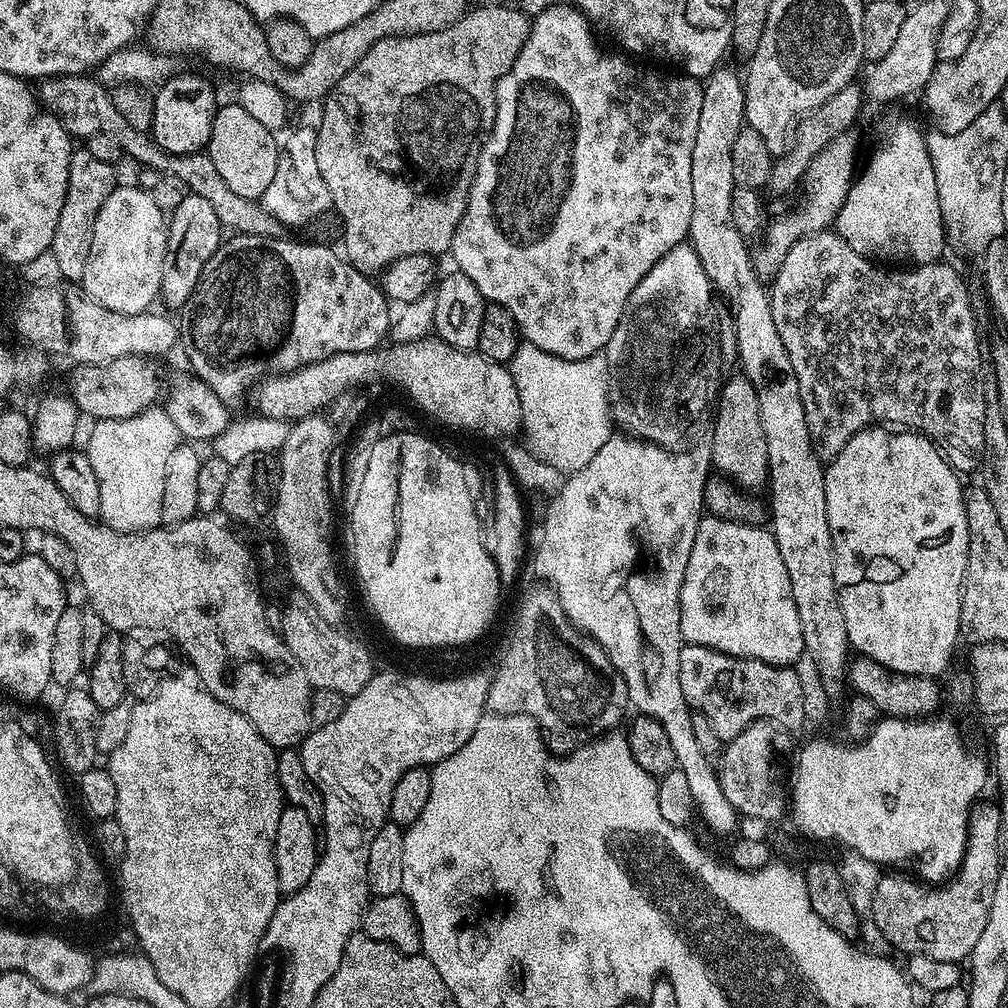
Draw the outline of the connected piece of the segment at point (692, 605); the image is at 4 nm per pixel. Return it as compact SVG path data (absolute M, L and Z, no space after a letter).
M701 515L680 586L680 639L684 644L697 644L727 656L781 666L794 665L805 653L802 622L798 622L798 606L794 606L794 590L790 590L790 574L786 574L778 542L767 527Z

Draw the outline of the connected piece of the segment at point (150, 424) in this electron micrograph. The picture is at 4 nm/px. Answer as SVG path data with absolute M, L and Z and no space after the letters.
M160 406L145 408L136 416L122 420L97 420L92 426L86 453L94 468L99 497L124 500L124 524L148 525L148 520L136 520L132 504L136 500L162 500L166 458L181 443L180 432Z

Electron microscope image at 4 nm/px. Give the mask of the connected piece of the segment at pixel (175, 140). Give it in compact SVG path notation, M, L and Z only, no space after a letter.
M182 72L173 74L163 81L155 89L156 101L153 104L151 101L150 104L150 135L158 146L170 155L186 155L201 151L210 138L218 107L216 92L206 77Z

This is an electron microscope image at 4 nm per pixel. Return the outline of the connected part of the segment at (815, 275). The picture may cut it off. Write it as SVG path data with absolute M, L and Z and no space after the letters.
M825 230L822 232L814 232L811 236L803 236L802 239L796 240L794 246L790 246L790 250L785 254L784 259L779 261L778 268L780 273L776 276L776 281L770 284L770 299L772 301L772 313L774 314L774 326L778 326L778 338L782 338L782 346L786 346L786 354L790 354L790 366L794 370L794 378L798 378L798 390L802 394L802 406L806 410L806 426L810 432L812 446L816 450L816 455L821 461L830 462L837 456L839 452L846 446L846 442L850 442L850 438L854 434L864 431L865 428L873 426L899 426L904 430L915 430L922 436L927 436L941 452L944 453L948 463L956 469L957 473L972 472L976 467L981 467L984 451L984 423L986 422L986 406L989 397L984 396L984 380L980 377L980 336L976 333L976 316L972 313L972 300L968 297L968 288L964 285L964 280L945 262L937 262L935 264L922 264L919 266L909 267L904 272L887 272L887 267L881 266L879 263L873 262L869 257L858 254L848 243L846 243L835 230Z

